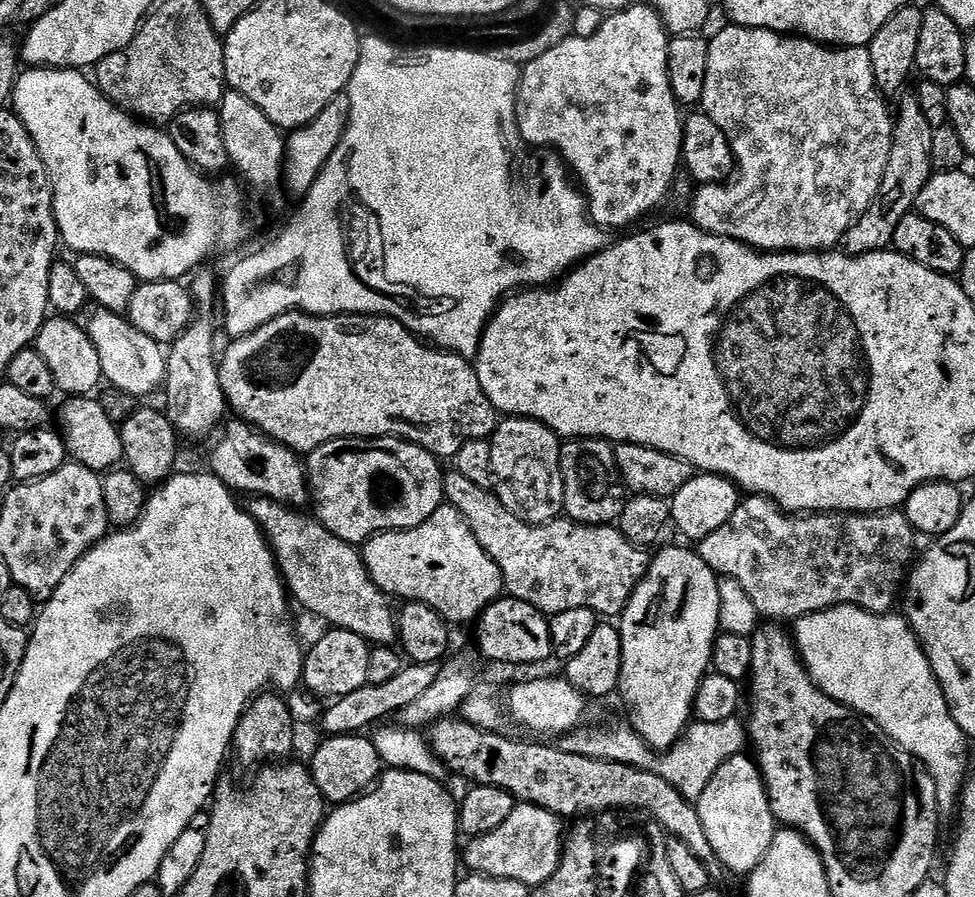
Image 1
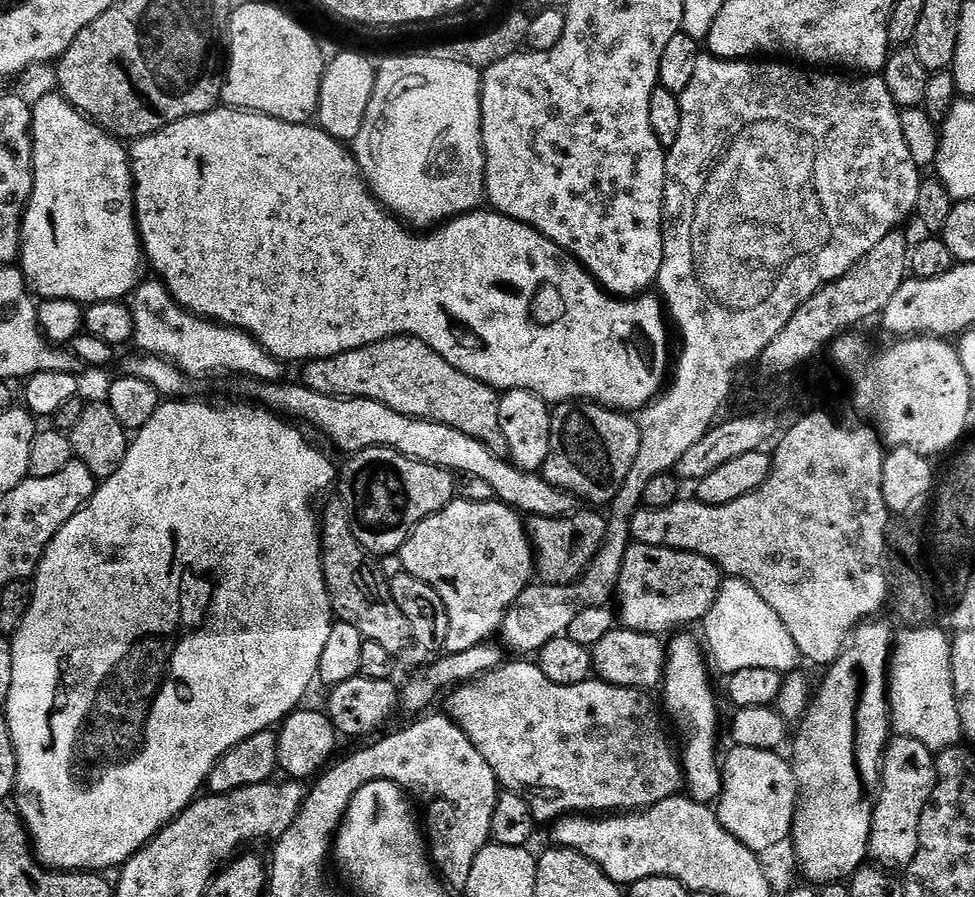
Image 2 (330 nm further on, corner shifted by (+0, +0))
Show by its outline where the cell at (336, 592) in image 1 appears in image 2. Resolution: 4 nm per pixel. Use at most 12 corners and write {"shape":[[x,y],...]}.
{"shape":[[527,659],[447,715],[537,821],[682,788],[647,691]]}

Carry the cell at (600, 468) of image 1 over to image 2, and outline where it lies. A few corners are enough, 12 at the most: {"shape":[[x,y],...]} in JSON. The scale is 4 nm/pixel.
{"shape":[[602,404],[551,409],[542,475],[611,505],[640,425]]}

